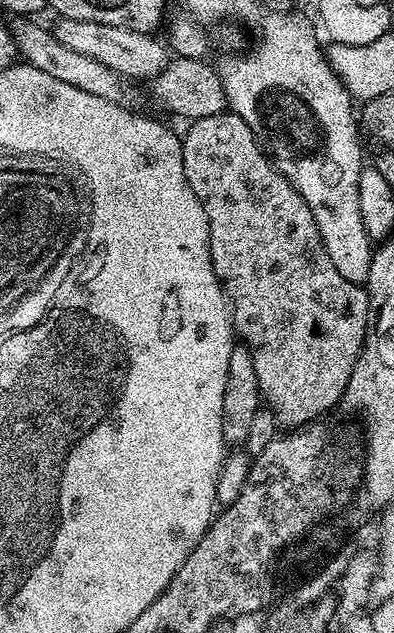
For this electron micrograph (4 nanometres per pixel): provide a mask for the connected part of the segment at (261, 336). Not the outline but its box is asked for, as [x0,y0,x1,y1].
[181,109,370,429]

